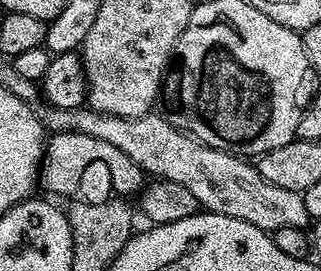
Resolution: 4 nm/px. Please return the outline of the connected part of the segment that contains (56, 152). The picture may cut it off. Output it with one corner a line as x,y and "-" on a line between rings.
58,131
48,136
45,145
45,156
41,158
41,173
39,183
46,187
53,195
77,195
79,180
87,170
87,165
95,161
103,161
107,169
111,169
111,181
114,192
121,197
136,196
146,186
147,176
127,153
119,153
115,145
107,145
107,141
99,141
99,137
87,137
87,133
75,133
74,131

